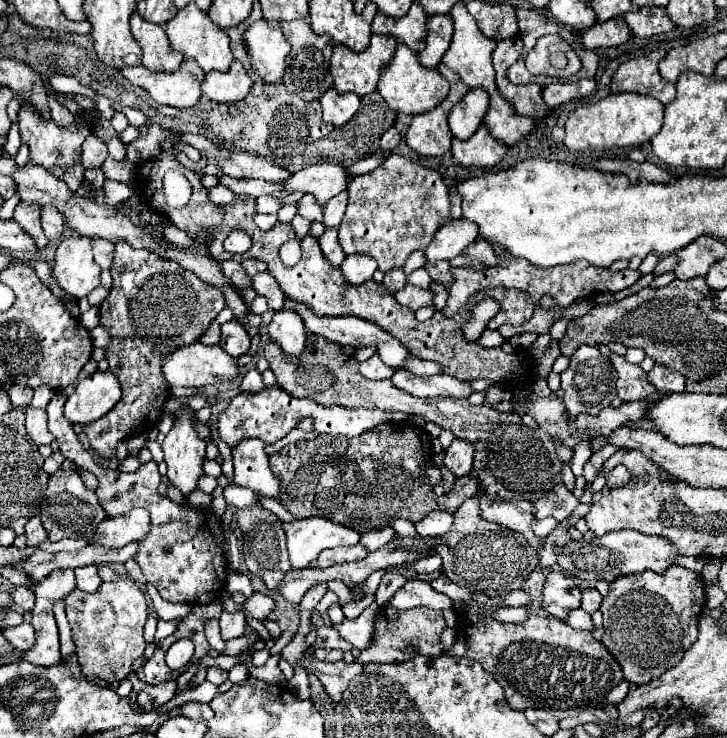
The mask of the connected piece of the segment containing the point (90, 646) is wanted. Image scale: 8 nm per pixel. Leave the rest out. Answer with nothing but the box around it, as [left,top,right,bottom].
[65,578,147,686]

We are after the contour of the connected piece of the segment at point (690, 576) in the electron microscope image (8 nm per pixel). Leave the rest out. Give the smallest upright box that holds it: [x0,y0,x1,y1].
[601,566,705,684]

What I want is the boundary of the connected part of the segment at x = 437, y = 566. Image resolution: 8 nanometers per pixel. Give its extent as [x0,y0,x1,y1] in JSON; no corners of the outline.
[407,556,442,574]

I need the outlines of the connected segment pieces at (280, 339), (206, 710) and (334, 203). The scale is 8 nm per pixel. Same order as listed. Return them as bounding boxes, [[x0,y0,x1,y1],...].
[[267,310,309,358],[171,702,213,720],[323,192,347,228]]

